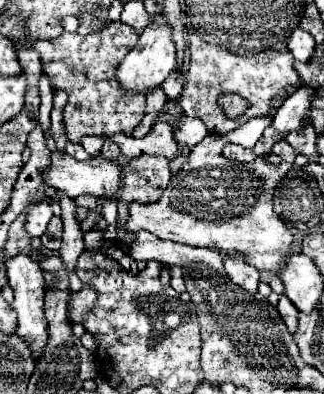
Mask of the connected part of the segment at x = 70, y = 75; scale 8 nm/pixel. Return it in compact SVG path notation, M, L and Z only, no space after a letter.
M116 21L104 27L102 31L80 35L80 33L62 33L58 39L38 41L34 49L40 53L42 67L54 89L68 91L68 103L64 107L66 119L66 135L72 143L80 143L86 135L104 135L110 137L114 133L132 135L136 125L144 117L146 97L142 93L130 95L118 89L114 71L118 63L126 57L126 51L134 47L138 41L138 33Z

